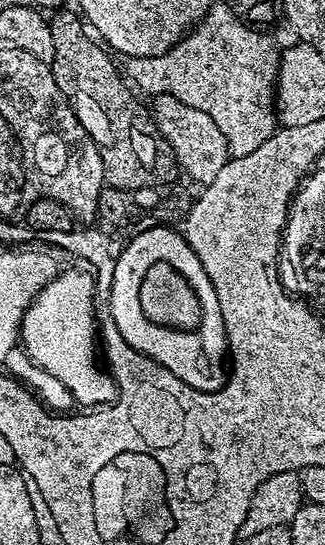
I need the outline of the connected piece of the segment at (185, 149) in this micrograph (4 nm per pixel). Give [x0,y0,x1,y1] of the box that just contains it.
[152,95,228,185]

